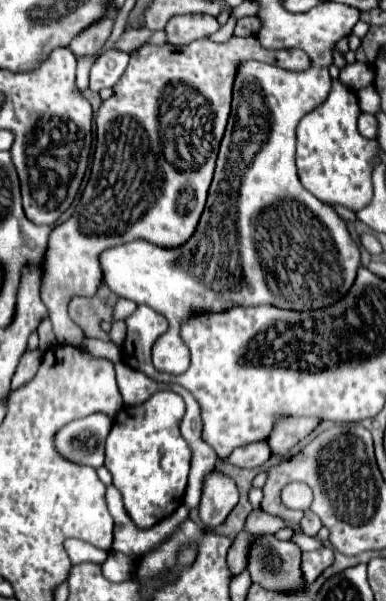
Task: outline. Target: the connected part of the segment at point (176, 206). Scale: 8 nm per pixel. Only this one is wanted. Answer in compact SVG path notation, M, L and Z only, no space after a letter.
M233 36L223 44L215 44L211 40L197 40L189 46L143 44L131 52L131 60L121 82L113 86L113 96L101 104L95 116L97 148L87 188L83 190L73 216L51 230L41 264L41 300L49 310L59 344L81 346L85 338L75 322L65 322L65 310L73 296L93 296L97 292L103 278L99 254L105 248L139 238L159 246L181 246L191 238L213 178L219 144L231 110L233 76L237 62L241 60L277 64L285 70L305 70L309 66L309 56L303 50L267 50L255 36Z

